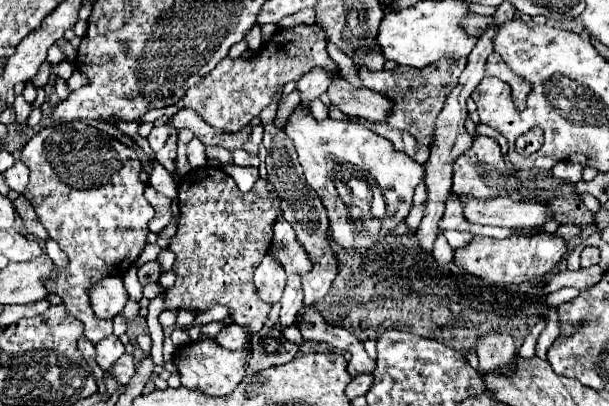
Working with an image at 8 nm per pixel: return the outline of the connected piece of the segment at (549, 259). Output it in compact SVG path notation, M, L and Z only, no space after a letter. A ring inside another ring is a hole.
M537 234L537 236L511 236L505 240L475 236L471 244L465 248L455 250L455 264L491 284L511 284L511 282L525 282L525 280L539 280L551 272L551 268L563 258L567 252L565 242L551 234Z

